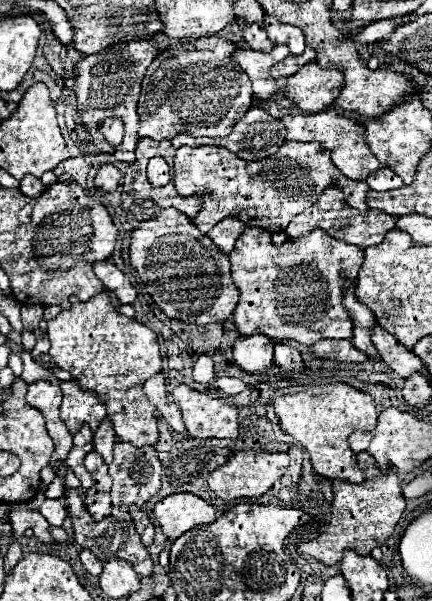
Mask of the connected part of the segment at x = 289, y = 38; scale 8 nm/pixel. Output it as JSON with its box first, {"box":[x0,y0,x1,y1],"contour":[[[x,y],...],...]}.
{"box":[265,17,305,55],"contour":[[[265,17],[265,29],[267,29],[271,45],[287,45],[291,55],[301,55],[305,39],[297,27],[283,25],[277,19],[273,21],[273,17]]]}

